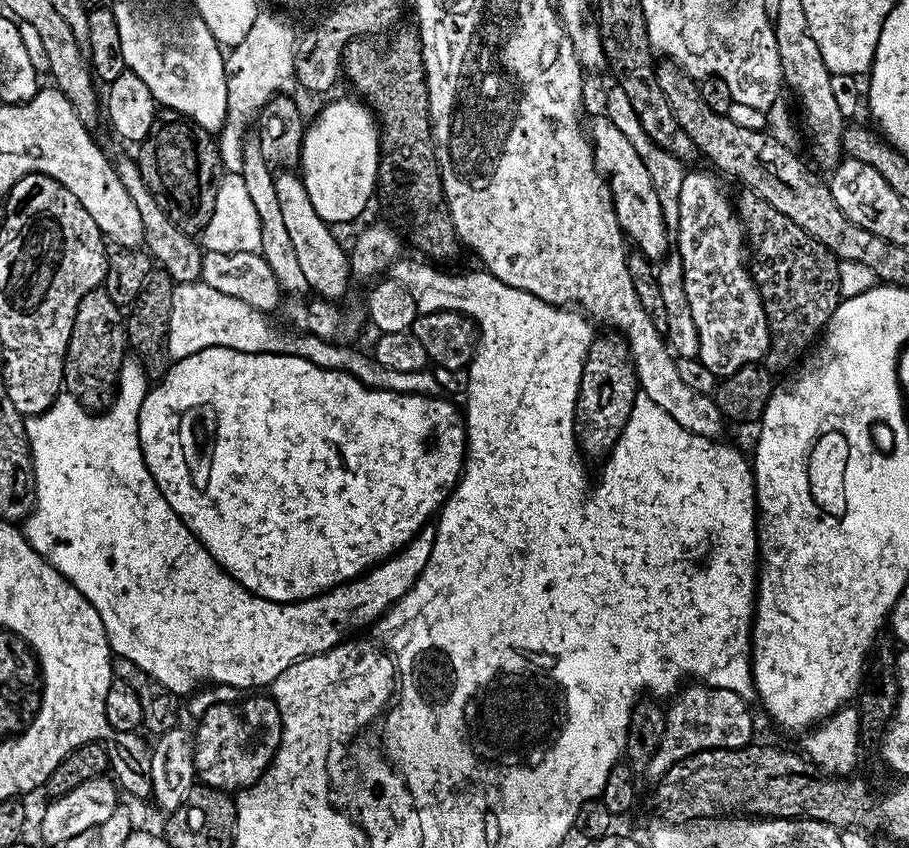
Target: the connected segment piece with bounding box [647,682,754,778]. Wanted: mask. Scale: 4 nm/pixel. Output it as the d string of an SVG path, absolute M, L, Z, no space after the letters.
M692 682L689 685L688 689L685 687L671 701L672 705L667 705L664 713L666 730L662 734L658 750L648 763L649 777L662 777L674 762L707 748L744 748L753 743L752 716L748 713L749 701L734 694L734 690L712 688L703 682Z

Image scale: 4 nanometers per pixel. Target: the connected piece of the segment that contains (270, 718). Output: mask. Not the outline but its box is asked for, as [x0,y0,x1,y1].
[194,694,282,794]

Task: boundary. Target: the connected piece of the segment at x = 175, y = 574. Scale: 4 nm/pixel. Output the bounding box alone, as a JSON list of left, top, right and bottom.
[22,358,436,698]

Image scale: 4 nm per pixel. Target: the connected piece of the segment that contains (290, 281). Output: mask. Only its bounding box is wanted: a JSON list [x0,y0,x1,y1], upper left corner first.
[240,138,309,298]

